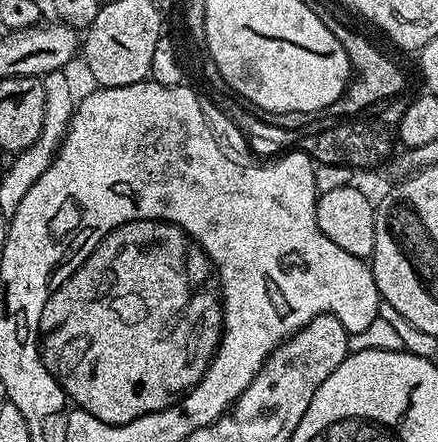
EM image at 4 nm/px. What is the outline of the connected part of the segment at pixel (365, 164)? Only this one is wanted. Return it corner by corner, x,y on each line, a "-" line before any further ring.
401,95
390,97
388,101
372,105
360,115
338,120
338,125
333,125
330,129
321,129
318,133
302,136
299,141
300,152
306,153
318,166
338,165
360,171
383,164
385,153
391,152
393,145
395,146
397,125
403,119
403,111
407,111
409,106
409,101
403,98

